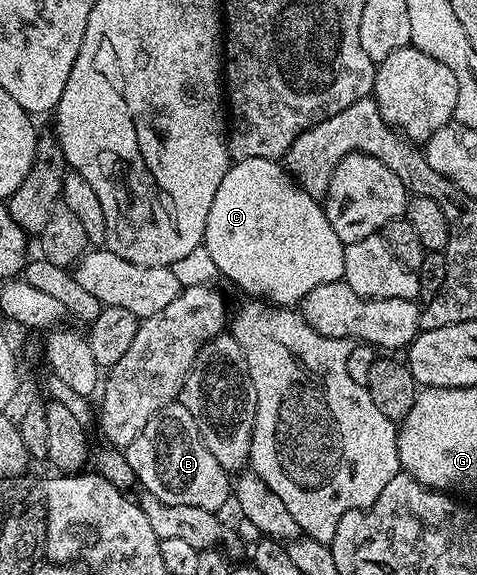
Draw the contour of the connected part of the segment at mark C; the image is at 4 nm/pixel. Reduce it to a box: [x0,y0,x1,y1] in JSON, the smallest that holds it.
[202,157,345,307]

